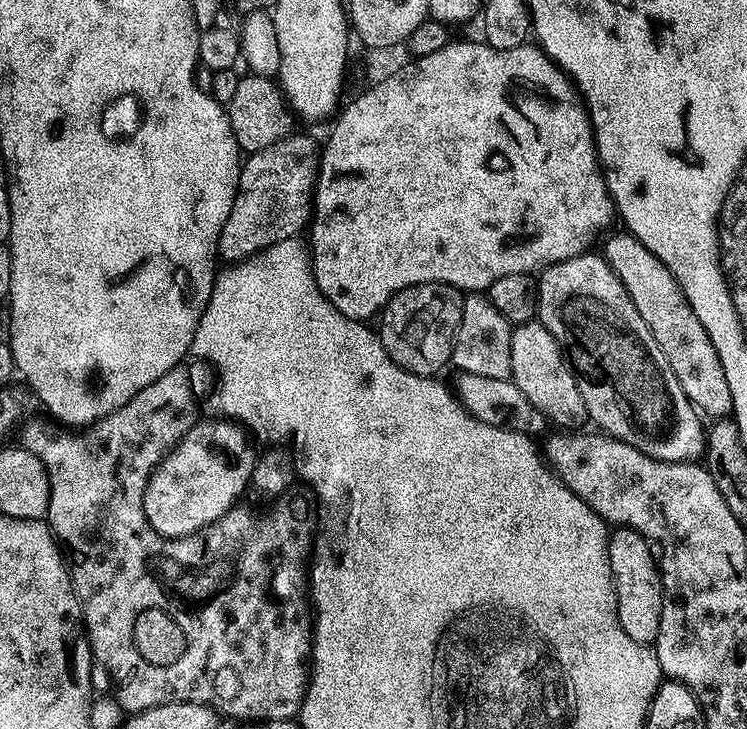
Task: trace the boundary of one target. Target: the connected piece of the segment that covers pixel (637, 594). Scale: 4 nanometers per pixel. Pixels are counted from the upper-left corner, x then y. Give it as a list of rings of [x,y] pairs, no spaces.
[[[617,527],[608,538],[608,557],[612,581],[616,587],[618,622],[634,642],[651,645],[662,622],[664,588],[660,585],[660,569],[653,545],[632,528]]]

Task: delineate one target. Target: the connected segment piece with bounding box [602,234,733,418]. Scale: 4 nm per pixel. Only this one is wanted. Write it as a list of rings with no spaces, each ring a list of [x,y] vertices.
[[[609,235],[602,255],[618,274],[622,286],[626,286],[634,306],[638,306],[638,314],[642,314],[642,322],[646,322],[650,334],[654,334],[654,342],[662,346],[662,354],[666,354],[666,362],[670,362],[670,370],[674,370],[673,379],[677,389],[684,392],[697,412],[705,417],[731,417],[730,382],[726,382],[726,370],[722,370],[722,362],[718,358],[718,350],[714,350],[714,342],[710,342],[710,334],[702,322],[698,322],[698,314],[694,314],[688,305],[686,294],[668,267],[653,252],[646,250],[640,240],[623,235]]]

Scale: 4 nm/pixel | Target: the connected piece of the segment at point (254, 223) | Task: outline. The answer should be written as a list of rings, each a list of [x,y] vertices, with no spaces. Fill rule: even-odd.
[[[283,136],[278,142],[266,146],[262,150],[251,153],[243,161],[240,170],[240,181],[236,187],[234,206],[230,210],[230,218],[222,226],[219,251],[229,252],[232,258],[243,258],[270,244],[293,239],[297,235],[296,224],[304,216],[304,207],[311,205],[316,191],[316,182],[320,175],[321,145],[315,144],[308,136]]]

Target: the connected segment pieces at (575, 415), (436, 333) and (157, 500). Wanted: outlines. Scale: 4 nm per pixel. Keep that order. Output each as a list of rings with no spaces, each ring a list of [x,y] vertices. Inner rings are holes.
[[[539,319],[529,320],[527,324],[517,324],[512,329],[512,383],[522,390],[530,406],[544,415],[545,421],[557,424],[560,430],[580,430],[588,420],[586,402],[578,390],[576,375],[568,363],[560,343],[546,330]]]
[[[411,284],[409,288],[397,292],[384,305],[379,317],[378,335],[389,358],[415,376],[432,378],[439,368],[449,367],[452,343],[456,341],[456,331],[462,322],[463,305],[461,289],[452,284]]]
[[[222,418],[224,420],[204,420],[196,424],[180,441],[176,448],[172,448],[164,456],[160,465],[151,469],[143,496],[143,512],[147,520],[159,533],[164,536],[188,536],[208,524],[212,524],[218,517],[222,517],[228,509],[239,499],[245,491],[243,483],[245,477],[249,477],[243,467],[248,460],[244,451],[243,433],[235,419]]]

